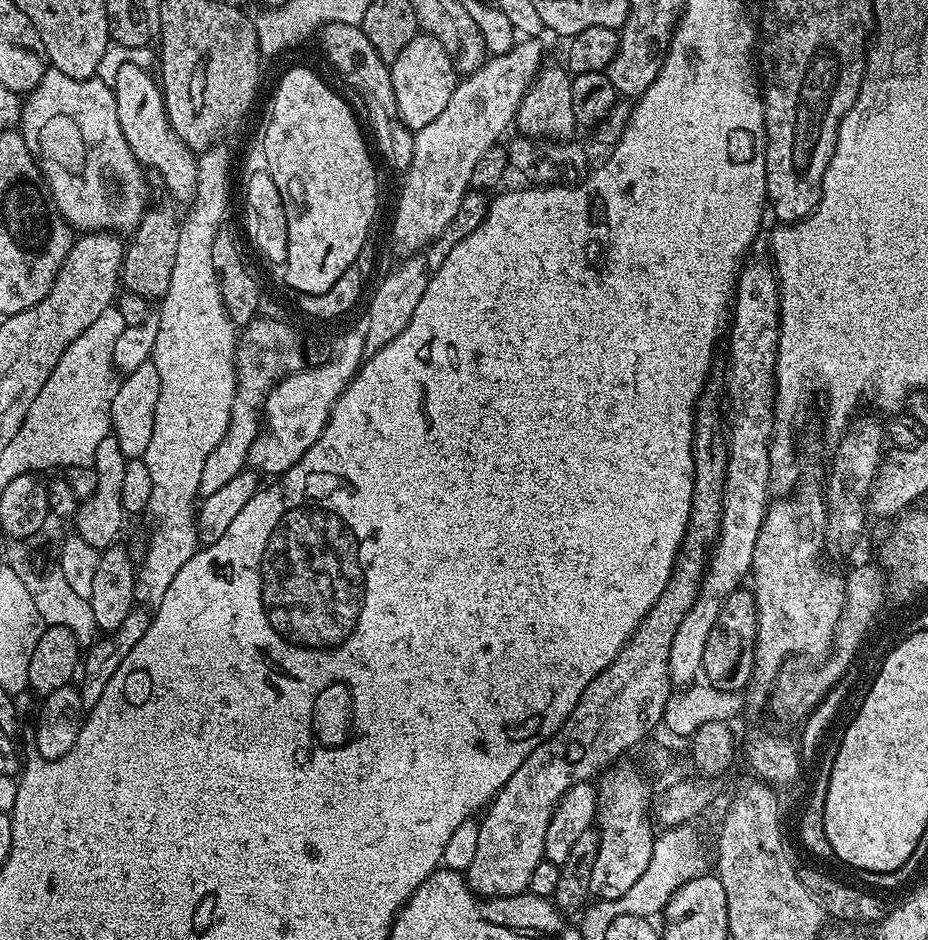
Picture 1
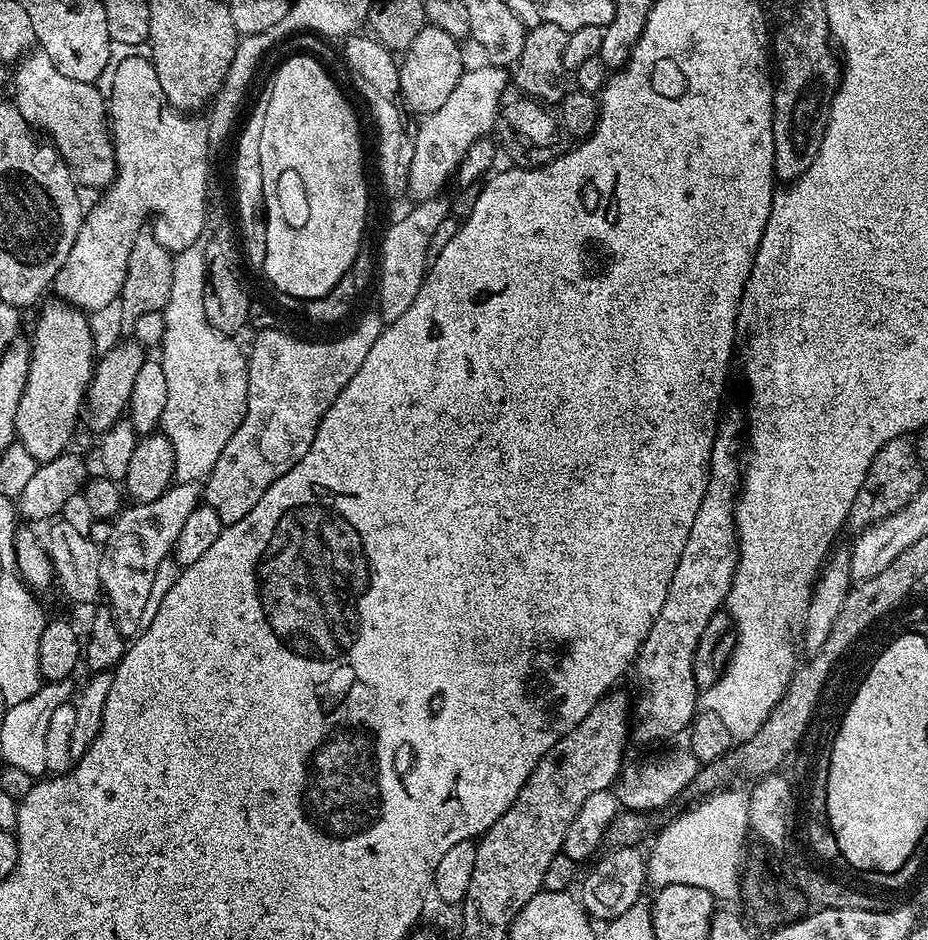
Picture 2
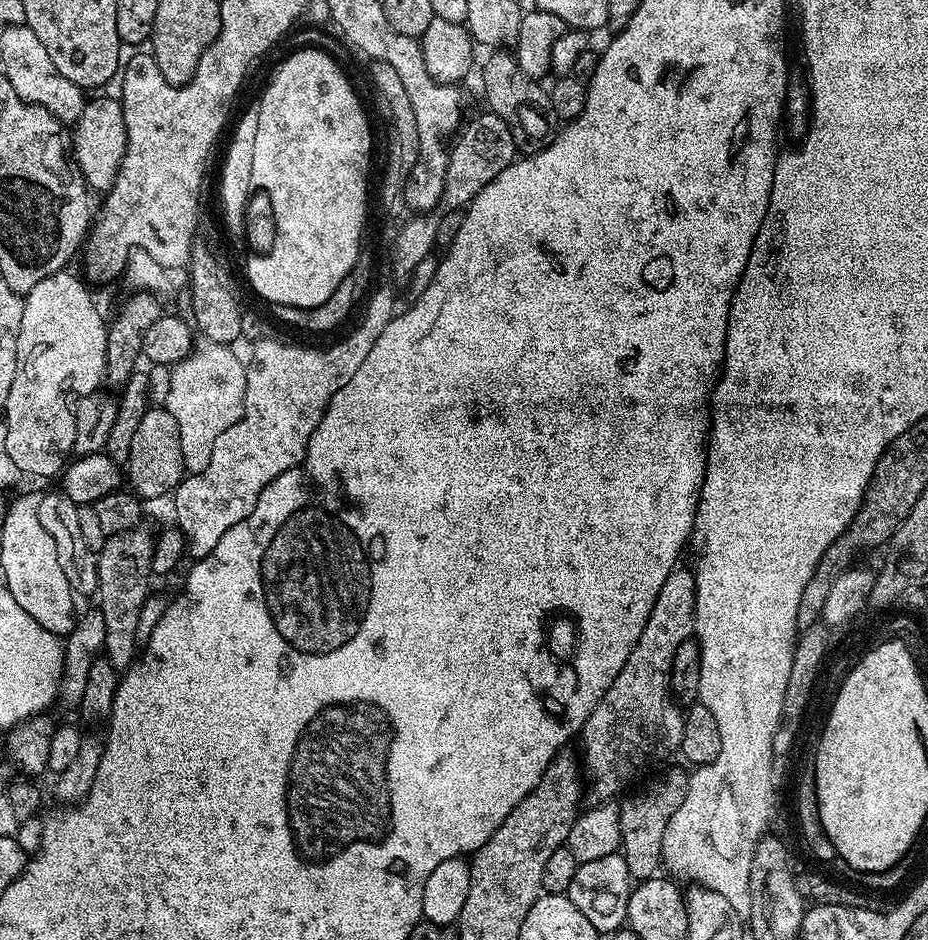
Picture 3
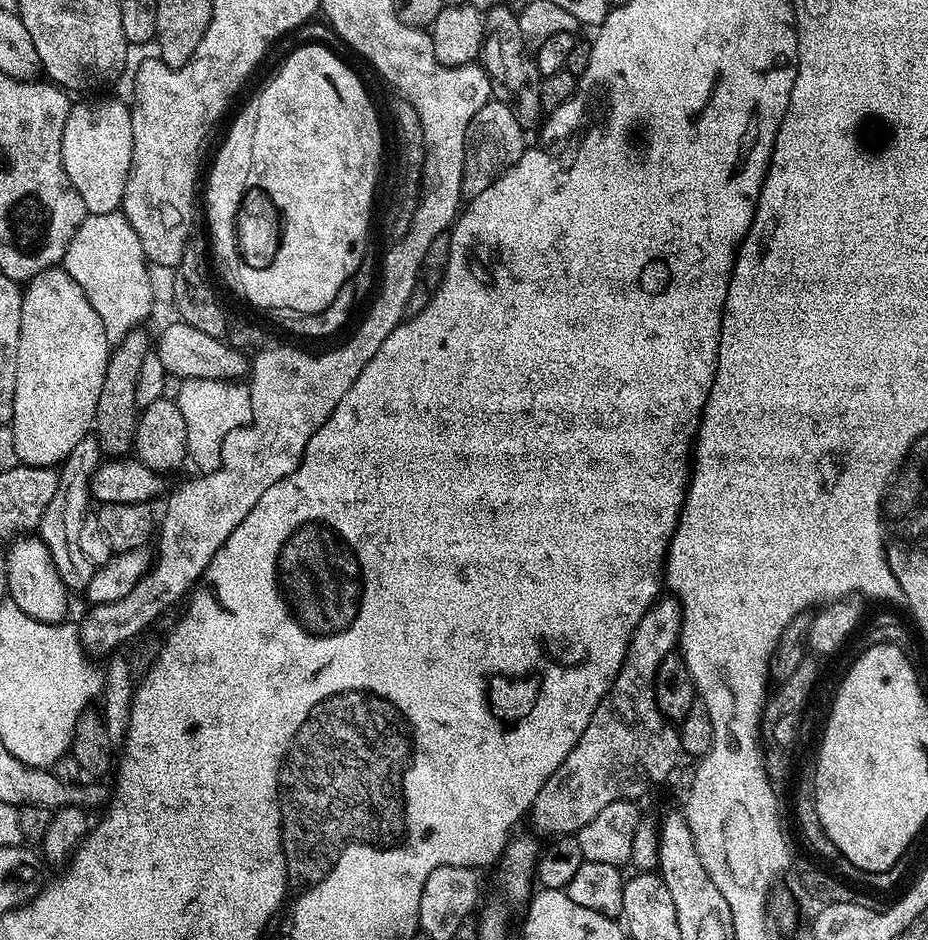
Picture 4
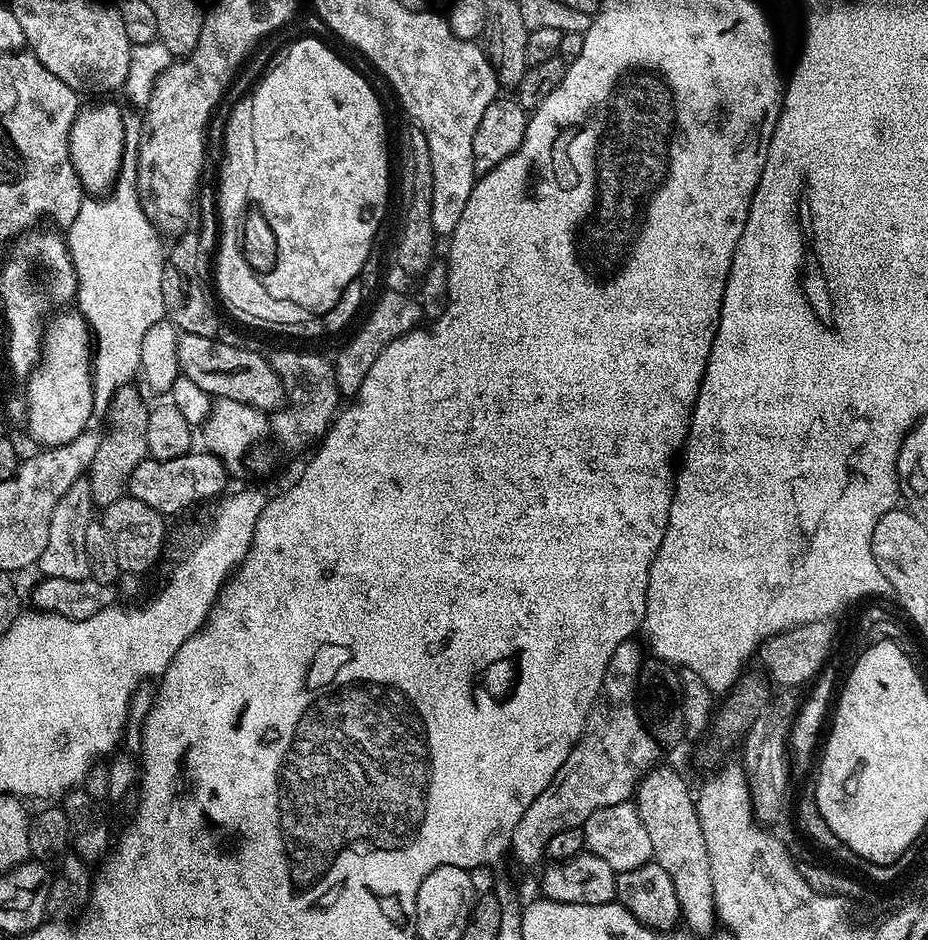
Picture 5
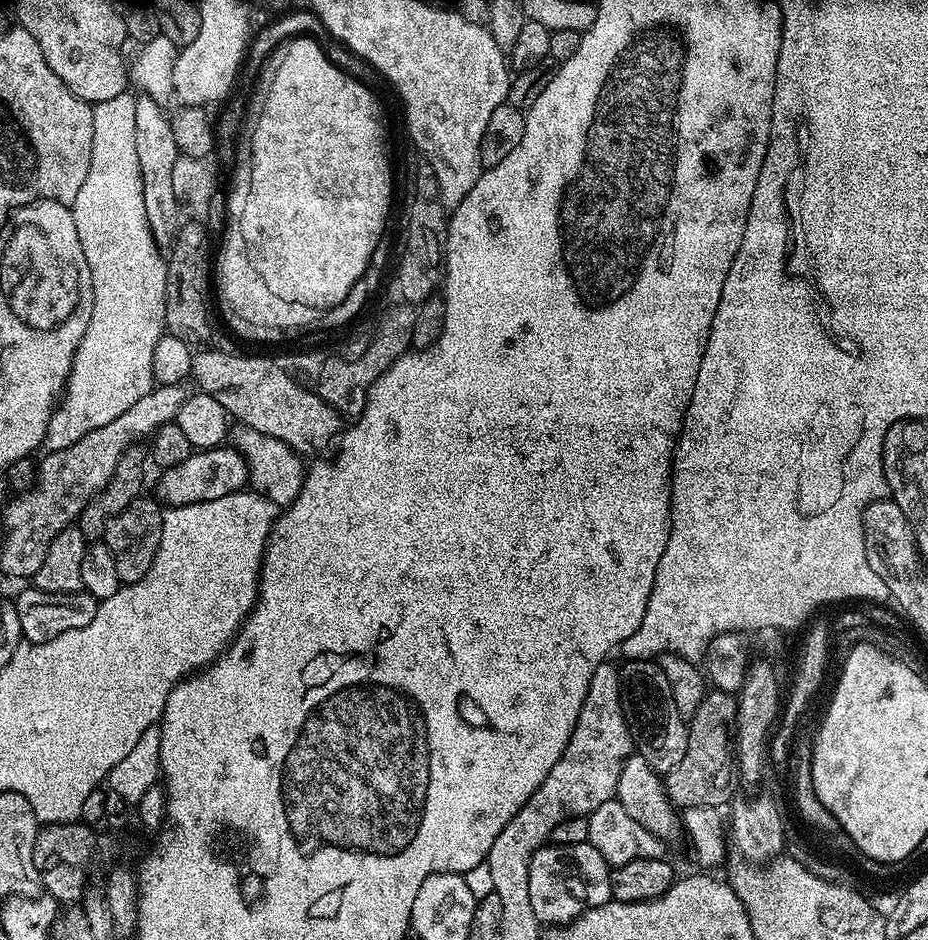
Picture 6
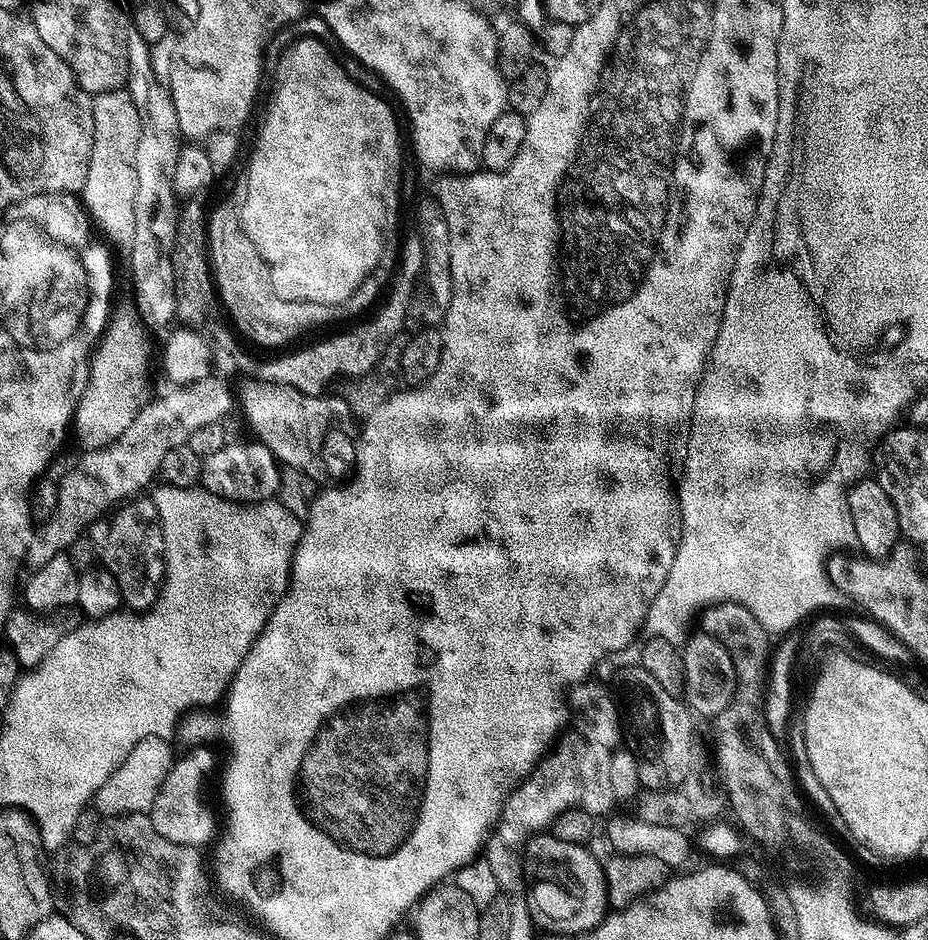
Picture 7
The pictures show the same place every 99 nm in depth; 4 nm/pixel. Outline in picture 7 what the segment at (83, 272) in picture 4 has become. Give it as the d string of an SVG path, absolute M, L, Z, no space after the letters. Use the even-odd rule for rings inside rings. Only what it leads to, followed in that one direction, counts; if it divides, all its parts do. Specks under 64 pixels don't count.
M126 90L119 92L101 92L93 99L94 110L94 146L90 154L90 166L86 170L86 182L82 193L82 203L97 229L104 231L103 239L112 244L131 245L134 238L134 194L138 190L138 178L132 163L138 147L138 110ZM128 312L125 316L113 315L108 326L96 345L88 366L88 385L80 401L76 403L74 417L74 440L81 444L81 449L101 448L112 444L134 422L134 418L143 410L150 399L148 393L148 363L152 360L152 348L148 345L148 336L142 325L136 321L136 316Z

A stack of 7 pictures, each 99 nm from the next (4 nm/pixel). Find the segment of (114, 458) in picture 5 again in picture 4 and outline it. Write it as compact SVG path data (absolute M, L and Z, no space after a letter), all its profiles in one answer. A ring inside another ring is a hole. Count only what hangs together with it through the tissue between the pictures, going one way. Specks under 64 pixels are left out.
M143 327L135 328L126 338L111 349L102 392L94 411L94 435L100 441L100 450L108 458L124 458L133 451L135 442L138 409L138 377L142 370L142 361L150 355L150 336Z

